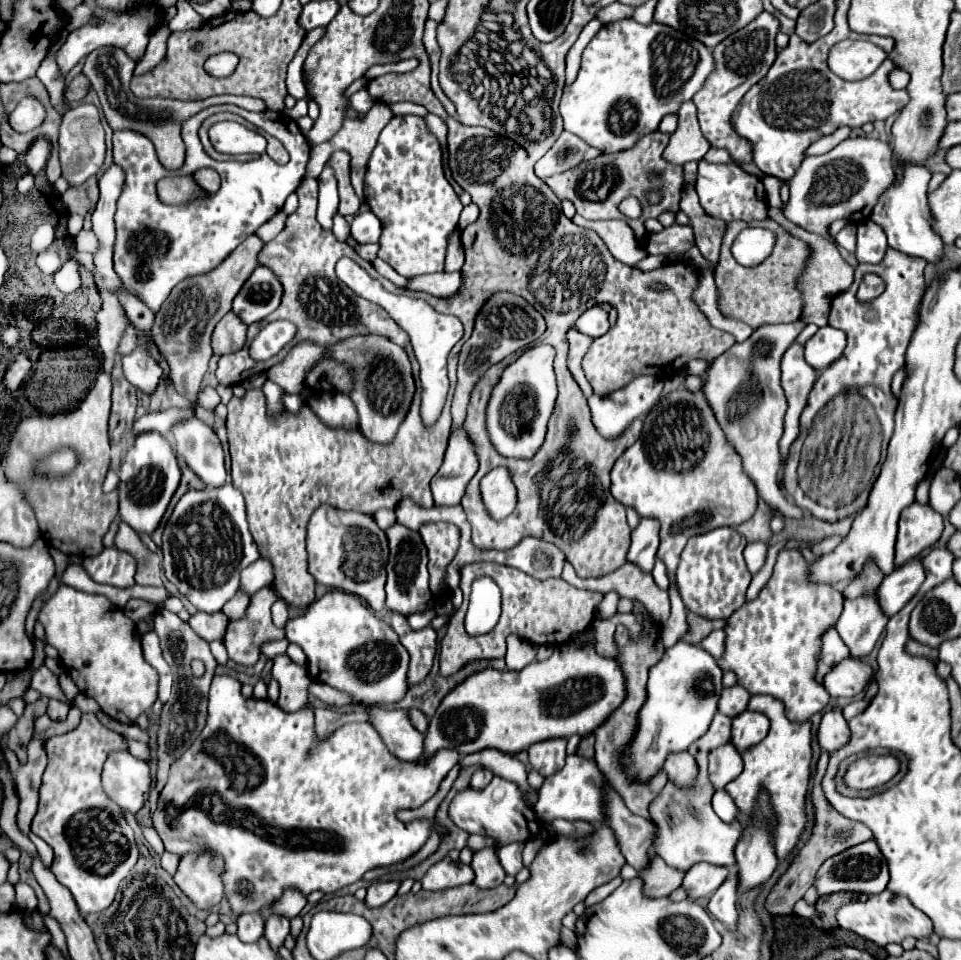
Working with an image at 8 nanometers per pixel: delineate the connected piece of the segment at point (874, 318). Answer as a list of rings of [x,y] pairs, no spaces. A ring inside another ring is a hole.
[[[889,248],[885,258],[879,264],[859,264],[855,268],[855,282],[849,290],[837,294],[831,302],[831,314],[829,324],[833,328],[839,328],[847,334],[847,348],[843,356],[833,362],[833,366],[825,368],[809,394],[807,406],[801,414],[801,432],[807,434],[813,426],[815,414],[837,394],[847,390],[857,390],[861,396],[865,396],[871,406],[877,412],[877,418],[881,420],[885,440],[883,444],[889,444],[893,430],[895,430],[895,412],[899,400],[891,392],[891,378],[893,374],[905,364],[905,350],[909,346],[909,340],[913,332],[917,330],[919,320],[919,308],[925,292],[924,279],[925,260],[907,256],[903,252],[897,252]],[[865,274],[877,274],[885,282],[885,292],[873,298],[871,302],[859,302],[857,300],[857,288]]]

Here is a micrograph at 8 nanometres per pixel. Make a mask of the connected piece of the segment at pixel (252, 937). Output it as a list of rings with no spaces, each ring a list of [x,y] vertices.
[[[239,916],[237,918],[237,936],[241,942],[253,944],[263,936],[263,918],[261,916]]]

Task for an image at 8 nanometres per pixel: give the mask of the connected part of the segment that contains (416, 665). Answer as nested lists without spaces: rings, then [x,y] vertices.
[[[399,612],[391,614],[391,626],[399,634],[401,644],[411,654],[409,682],[413,686],[415,682],[421,682],[427,676],[427,672],[429,672],[429,668],[433,664],[435,646],[437,646],[437,642],[435,642],[437,634],[435,634],[435,630],[431,626],[423,628],[423,630],[413,630],[409,626],[409,622],[407,622],[407,616],[399,614]]]

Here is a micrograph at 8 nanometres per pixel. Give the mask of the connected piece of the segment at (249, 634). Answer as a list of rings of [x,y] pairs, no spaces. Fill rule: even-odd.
[[[261,588],[251,598],[251,606],[245,618],[229,622],[223,644],[231,660],[243,666],[253,666],[259,658],[259,644],[271,638],[285,638],[285,630],[275,628],[271,622],[271,604],[277,600],[271,588]]]

